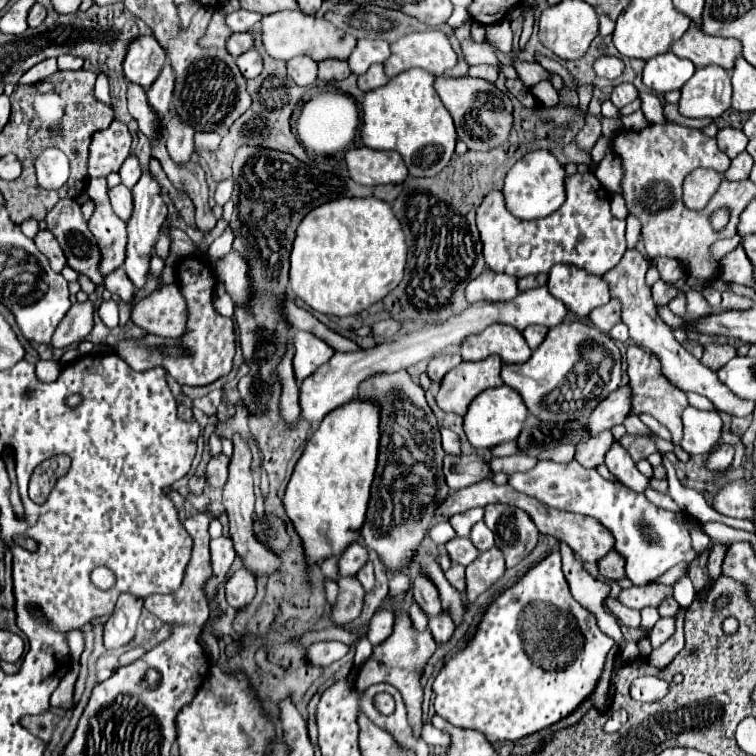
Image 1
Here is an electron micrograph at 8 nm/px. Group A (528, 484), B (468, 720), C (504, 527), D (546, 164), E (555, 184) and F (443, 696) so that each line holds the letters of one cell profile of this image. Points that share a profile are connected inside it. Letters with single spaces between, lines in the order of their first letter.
A
B F
C
D E

